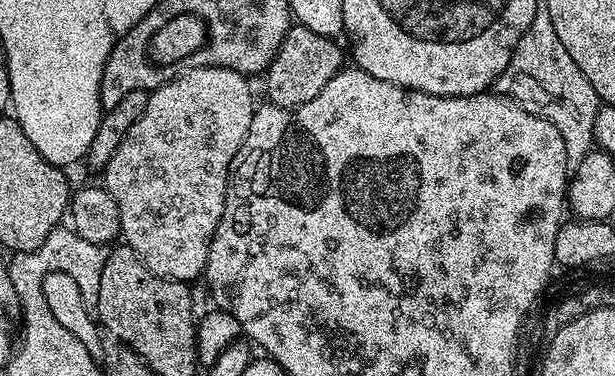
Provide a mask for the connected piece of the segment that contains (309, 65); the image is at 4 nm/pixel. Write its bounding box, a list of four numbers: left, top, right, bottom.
[267,24,346,109]

